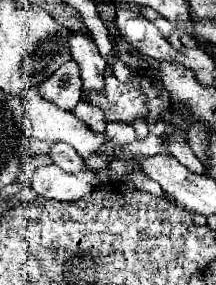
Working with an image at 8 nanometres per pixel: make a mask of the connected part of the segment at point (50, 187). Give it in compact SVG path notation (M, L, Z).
M56 164L36 168L30 182L32 182L32 188L38 192L38 196L66 200L66 202L80 200L82 196L90 194L98 186L96 176L92 172L68 174Z

